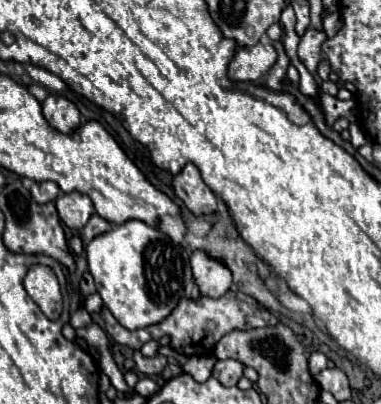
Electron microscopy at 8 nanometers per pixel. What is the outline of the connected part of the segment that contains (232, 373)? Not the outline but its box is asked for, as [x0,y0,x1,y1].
[213,359,243,387]

